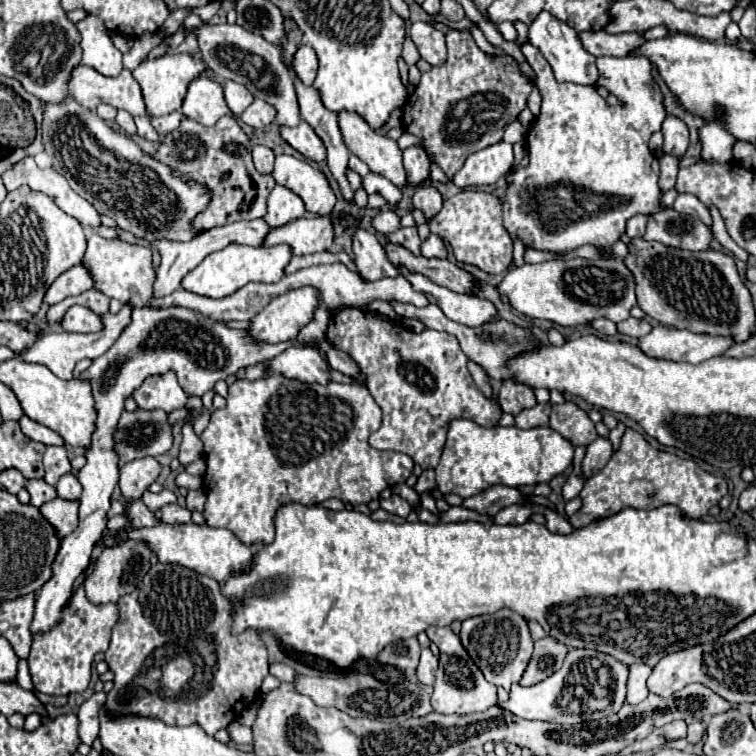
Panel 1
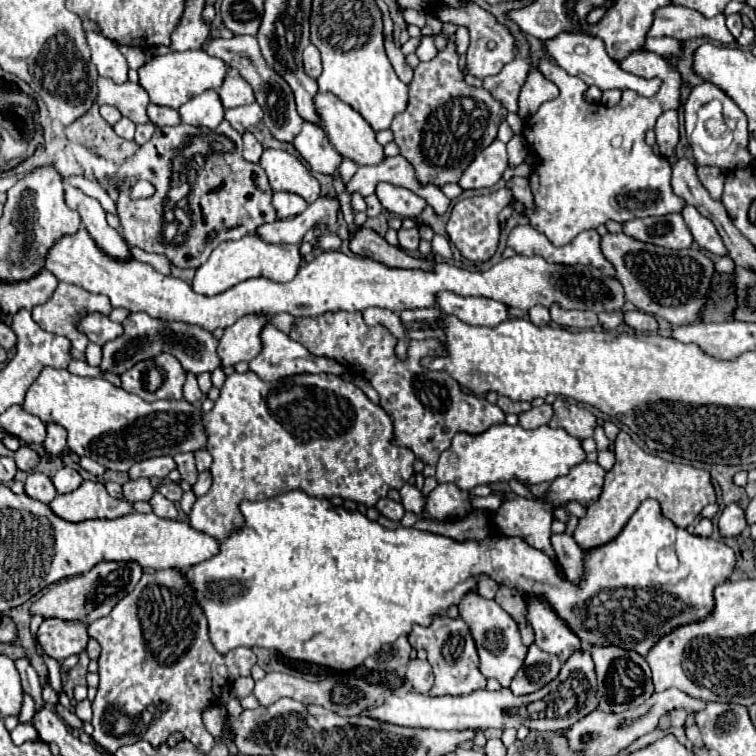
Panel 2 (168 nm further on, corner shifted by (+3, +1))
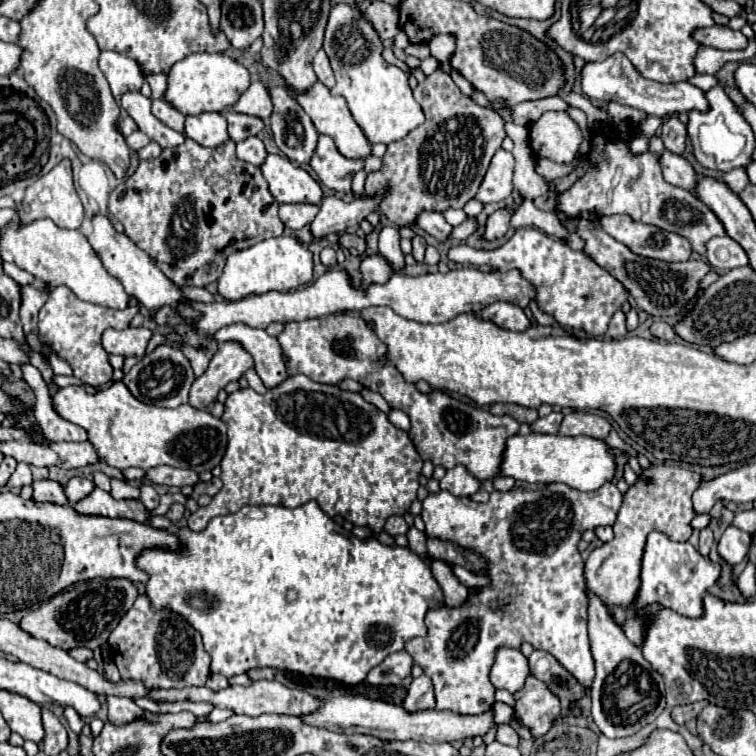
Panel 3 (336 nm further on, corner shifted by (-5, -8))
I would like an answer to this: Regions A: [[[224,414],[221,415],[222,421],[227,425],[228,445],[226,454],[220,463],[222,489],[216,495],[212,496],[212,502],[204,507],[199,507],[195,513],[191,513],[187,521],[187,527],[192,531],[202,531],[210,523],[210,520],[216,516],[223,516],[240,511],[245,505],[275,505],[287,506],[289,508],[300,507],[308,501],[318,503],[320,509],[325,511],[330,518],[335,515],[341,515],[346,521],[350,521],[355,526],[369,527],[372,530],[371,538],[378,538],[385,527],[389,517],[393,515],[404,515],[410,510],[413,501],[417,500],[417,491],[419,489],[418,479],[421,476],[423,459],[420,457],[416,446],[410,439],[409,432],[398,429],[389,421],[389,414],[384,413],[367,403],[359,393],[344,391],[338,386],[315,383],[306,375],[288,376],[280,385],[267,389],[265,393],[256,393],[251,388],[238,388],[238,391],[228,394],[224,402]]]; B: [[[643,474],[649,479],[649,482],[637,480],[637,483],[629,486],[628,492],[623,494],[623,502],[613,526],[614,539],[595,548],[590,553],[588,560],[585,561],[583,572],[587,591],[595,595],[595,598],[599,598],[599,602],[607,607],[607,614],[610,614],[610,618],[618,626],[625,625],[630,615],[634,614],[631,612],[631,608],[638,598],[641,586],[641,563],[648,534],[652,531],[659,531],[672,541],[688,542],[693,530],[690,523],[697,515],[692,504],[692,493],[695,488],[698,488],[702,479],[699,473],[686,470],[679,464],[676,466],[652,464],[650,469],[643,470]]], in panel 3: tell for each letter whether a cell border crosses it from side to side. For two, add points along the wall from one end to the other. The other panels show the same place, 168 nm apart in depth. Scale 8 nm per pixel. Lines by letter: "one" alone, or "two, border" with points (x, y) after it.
A: one
B: one

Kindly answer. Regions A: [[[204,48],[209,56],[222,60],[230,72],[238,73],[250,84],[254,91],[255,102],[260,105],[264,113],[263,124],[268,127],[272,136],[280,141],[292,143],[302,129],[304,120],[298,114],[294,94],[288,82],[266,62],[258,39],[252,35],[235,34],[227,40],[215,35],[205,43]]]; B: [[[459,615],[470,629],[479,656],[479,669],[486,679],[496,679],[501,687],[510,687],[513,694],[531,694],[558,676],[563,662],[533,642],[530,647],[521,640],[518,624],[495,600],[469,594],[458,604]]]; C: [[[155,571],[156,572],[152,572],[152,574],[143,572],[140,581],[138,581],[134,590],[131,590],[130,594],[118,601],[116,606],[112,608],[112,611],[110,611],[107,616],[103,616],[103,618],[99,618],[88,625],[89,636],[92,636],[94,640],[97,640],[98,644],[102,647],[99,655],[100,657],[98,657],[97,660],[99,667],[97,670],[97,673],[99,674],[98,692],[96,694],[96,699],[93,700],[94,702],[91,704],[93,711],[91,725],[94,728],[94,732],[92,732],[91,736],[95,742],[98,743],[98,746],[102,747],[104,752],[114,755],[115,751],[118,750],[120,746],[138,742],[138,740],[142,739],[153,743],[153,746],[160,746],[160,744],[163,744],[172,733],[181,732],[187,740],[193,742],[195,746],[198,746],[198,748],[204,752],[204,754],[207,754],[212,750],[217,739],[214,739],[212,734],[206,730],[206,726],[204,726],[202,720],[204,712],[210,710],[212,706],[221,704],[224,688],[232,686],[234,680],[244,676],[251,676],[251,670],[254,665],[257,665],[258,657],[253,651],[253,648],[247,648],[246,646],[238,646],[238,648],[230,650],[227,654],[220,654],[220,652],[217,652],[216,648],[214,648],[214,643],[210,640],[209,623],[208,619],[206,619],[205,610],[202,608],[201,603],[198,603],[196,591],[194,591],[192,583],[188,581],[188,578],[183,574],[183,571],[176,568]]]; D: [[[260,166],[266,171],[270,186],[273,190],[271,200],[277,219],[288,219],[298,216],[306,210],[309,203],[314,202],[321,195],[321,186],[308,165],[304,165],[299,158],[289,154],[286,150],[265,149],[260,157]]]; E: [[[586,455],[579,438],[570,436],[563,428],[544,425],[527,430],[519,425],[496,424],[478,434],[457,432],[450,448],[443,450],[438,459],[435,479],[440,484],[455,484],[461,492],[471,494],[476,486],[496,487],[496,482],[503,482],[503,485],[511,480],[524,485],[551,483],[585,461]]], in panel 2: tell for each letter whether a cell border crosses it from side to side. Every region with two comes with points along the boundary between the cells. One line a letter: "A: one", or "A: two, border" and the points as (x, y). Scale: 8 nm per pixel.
A: one
B: two, border (528, 647), (523, 664), (511, 679), (509, 686)
C: one
D: two, border (273, 191), (282, 190), (297, 193), (308, 203)
E: one

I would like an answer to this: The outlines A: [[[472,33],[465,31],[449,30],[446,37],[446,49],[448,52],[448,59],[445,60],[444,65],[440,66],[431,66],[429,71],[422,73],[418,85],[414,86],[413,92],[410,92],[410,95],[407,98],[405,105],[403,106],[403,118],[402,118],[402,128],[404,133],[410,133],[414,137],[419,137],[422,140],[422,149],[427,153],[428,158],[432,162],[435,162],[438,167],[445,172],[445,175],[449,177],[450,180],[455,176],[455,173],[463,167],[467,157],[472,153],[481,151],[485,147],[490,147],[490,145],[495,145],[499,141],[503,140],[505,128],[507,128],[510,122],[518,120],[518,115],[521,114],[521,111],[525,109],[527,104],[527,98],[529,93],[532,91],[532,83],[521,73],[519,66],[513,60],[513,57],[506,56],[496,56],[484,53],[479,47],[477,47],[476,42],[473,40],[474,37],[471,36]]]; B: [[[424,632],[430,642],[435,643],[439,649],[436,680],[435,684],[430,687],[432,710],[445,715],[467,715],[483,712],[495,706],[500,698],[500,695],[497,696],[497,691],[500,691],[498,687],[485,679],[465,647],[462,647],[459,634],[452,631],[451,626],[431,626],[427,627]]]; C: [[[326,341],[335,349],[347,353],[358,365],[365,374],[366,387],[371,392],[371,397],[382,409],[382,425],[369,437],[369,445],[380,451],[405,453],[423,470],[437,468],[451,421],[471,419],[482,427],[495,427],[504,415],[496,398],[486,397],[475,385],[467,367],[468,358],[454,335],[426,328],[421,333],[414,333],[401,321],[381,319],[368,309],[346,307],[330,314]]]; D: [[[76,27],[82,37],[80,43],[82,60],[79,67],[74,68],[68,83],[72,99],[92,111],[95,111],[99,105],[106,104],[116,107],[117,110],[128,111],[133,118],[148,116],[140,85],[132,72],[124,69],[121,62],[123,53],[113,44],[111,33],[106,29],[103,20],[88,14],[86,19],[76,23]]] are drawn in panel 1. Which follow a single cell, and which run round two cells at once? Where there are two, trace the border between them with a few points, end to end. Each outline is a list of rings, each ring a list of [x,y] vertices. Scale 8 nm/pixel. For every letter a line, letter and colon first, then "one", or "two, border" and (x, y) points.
A: one
B: one
C: one
D: two, border (81, 64), (92, 66), (107, 76), (118, 75), (123, 67)

